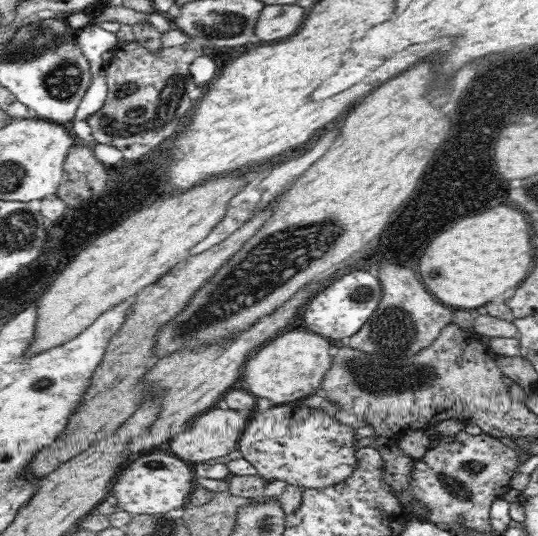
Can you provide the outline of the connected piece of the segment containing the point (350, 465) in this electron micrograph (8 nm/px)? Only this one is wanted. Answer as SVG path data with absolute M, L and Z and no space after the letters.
M302 401L273 405L264 412L256 412L252 419L248 419L242 439L239 443L239 450L242 457L252 464L258 475L268 481L284 480L288 485L306 489L329 488L344 482L348 476L354 474L357 468L356 443L363 432L340 424L334 415L328 415L324 410L309 408Z

